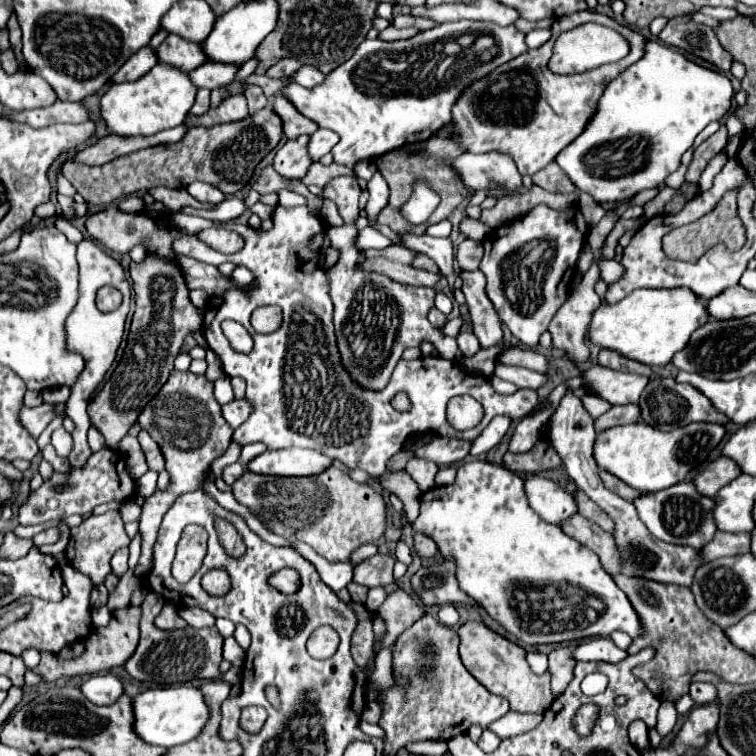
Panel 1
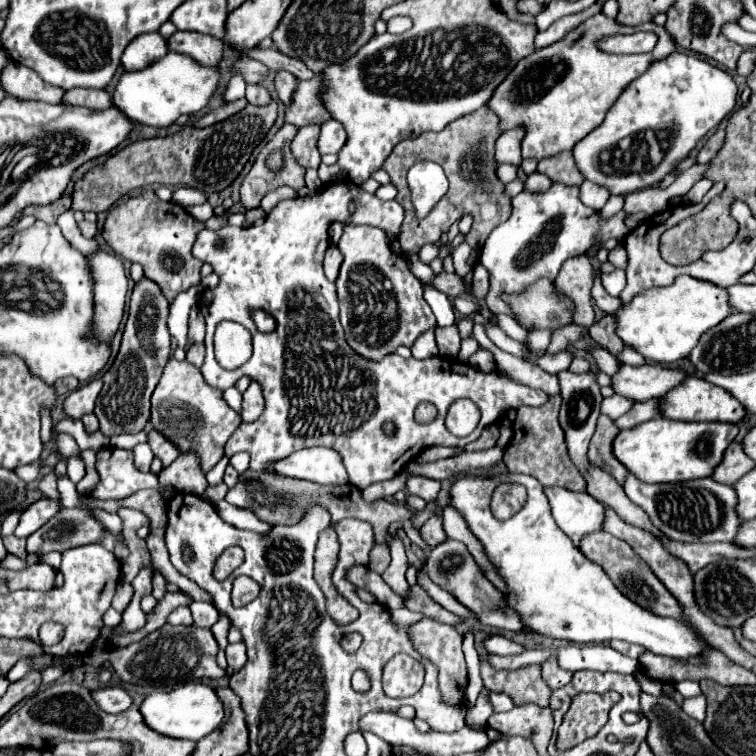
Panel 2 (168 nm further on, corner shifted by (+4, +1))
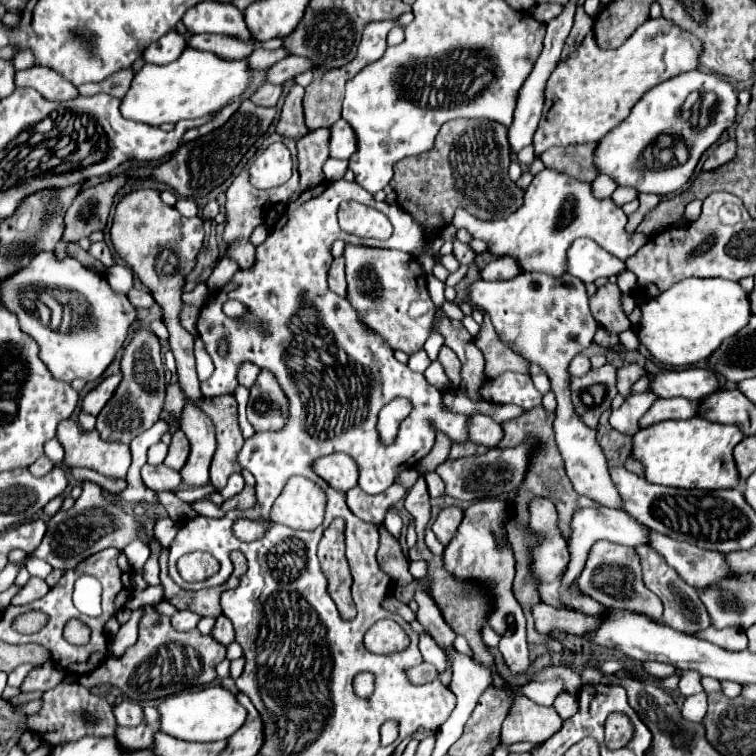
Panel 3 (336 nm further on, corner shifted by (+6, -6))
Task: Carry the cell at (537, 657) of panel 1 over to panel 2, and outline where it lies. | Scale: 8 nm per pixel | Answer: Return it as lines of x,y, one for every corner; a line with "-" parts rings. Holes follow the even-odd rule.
498,634
492,636
492,638
488,638
488,640
484,642
484,646
486,646
488,652
500,654
500,656
506,656
506,654
516,656
516,654
520,654
520,652
526,650
522,644
512,642
512,640
508,640
508,638
504,638
504,636
498,636

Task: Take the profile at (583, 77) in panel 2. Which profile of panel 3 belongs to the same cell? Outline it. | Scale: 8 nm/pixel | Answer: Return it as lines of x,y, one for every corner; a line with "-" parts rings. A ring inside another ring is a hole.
664,17
648,19
624,45
612,51
598,49
594,35
588,33
580,49
572,53
568,61
558,63
546,83
544,113
534,133
536,155
542,155
554,145
600,141
602,135
618,127
618,123
630,115
630,109
646,91
674,75
698,69
700,53
700,39

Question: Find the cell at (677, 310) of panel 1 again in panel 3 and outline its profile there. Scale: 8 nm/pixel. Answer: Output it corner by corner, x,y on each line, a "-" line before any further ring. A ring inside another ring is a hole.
684,279
642,307
640,343
664,365
682,367
708,359
724,339
736,335
750,321
748,291
728,279

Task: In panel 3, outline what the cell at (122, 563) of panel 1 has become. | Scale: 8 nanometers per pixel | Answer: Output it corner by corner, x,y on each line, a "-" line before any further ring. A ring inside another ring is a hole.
134,541
132,545
128,545
124,549
124,553
126,553
126,557
134,569
142,569
148,555
150,555
150,549
146,545
142,545
142,541

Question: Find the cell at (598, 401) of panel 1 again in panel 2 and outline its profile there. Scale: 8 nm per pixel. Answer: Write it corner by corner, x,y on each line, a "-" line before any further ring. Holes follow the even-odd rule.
614,394
614,396
610,396
610,398
604,398
604,400
602,400
600,412
602,412
602,414
606,414
606,416
610,416
612,420
616,420
616,418
620,418
624,412
628,412
632,404
634,404
632,400
624,398
624,396

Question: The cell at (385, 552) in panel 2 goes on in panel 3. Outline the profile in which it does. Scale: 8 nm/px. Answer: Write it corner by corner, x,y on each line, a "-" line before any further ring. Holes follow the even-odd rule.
380,529
380,549
378,549
378,563
384,573
392,577
396,585
408,585
414,577
408,571
408,559
402,553
398,539
388,533
388,529

